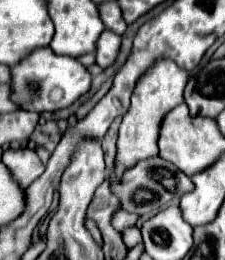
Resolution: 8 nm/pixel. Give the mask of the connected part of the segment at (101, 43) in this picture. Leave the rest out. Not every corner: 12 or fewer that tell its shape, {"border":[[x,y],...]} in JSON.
{"border":[[104,30],[98,38],[96,64],[106,68],[116,60],[120,36]]}

